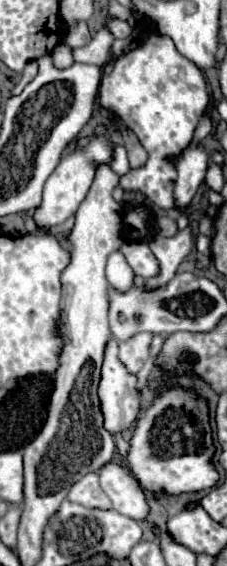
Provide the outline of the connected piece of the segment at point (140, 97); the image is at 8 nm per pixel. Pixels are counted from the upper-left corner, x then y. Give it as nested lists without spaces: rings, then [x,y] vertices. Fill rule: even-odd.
[[[149,31],[141,39],[137,49],[117,57],[113,71],[103,75],[99,103],[103,109],[113,111],[123,119],[149,155],[143,167],[131,169],[121,177],[119,183],[123,191],[141,193],[147,203],[159,209],[171,209],[175,205],[175,159],[189,147],[197,121],[209,105],[209,91],[203,71],[187,57],[179,55],[169,37]]]

